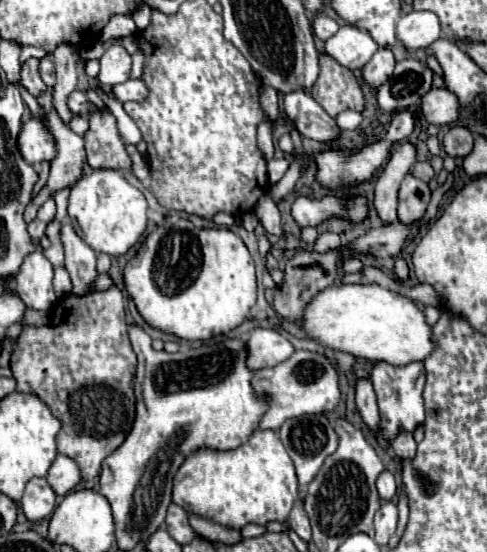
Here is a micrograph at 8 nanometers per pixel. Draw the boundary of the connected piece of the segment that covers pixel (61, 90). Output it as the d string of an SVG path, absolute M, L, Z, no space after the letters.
M58 45L52 53L54 65L56 65L56 85L52 87L52 105L58 113L58 117L70 125L70 121L76 117L76 113L68 107L68 95L76 89L78 81L78 49L72 49L72 45Z

